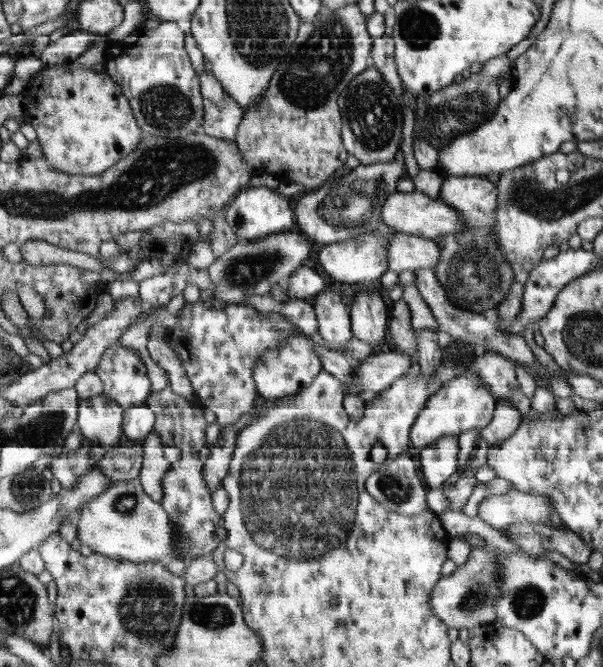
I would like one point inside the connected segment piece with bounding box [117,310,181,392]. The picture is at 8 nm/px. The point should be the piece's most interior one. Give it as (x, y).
(136, 338)

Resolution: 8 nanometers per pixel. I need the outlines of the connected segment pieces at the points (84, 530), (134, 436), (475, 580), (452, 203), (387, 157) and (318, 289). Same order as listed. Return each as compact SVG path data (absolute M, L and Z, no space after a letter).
M141 480L113 482L111 488L81 508L77 524L77 540L89 546L95 554L111 556L117 560L173 560L175 548L175 526L169 512L161 502L155 502L143 488Z
M147 404L125 410L123 430L125 430L127 444L145 442L153 434L155 426L157 426L157 412L153 408L149 408Z
M489 546L471 548L469 560L465 566L457 568L447 578L439 578L431 592L431 612L447 626L447 628L467 628L471 632L481 630L481 624L491 624L495 620L495 598L499 594L497 582L493 576L497 572L495 552Z
M445 176L439 192L439 204L447 204L455 212L461 228L451 236L435 238L439 246L439 264L433 266L435 278L445 288L451 306L463 308L479 316L491 316L505 302L515 278L511 258L499 246L499 210L497 192L487 178L479 176Z
M371 64L369 70L361 72L339 98L343 114L343 140L347 150L363 164L391 164L401 144L403 128L403 104L391 90L391 80Z
M301 268L299 272L295 272L291 276L291 280L287 282L287 294L289 300L305 300L309 304L313 304L317 300L317 296L325 290L325 278L315 272L313 268Z

